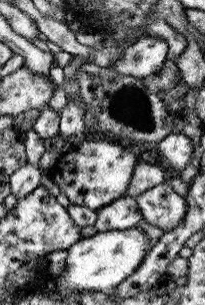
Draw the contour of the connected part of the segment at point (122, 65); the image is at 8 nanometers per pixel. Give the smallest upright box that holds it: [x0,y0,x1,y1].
[113,35,169,80]

